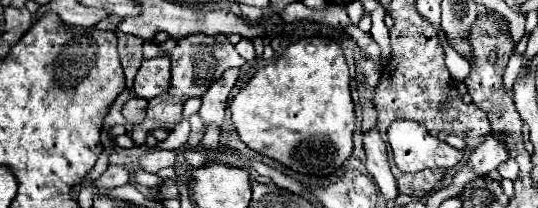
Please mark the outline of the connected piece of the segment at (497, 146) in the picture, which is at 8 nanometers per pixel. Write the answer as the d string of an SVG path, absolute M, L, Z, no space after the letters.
M487 134L485 142L479 144L479 146L471 152L467 164L475 170L477 176L487 176L491 170L495 170L495 168L497 168L501 162L505 162L507 158L509 158L509 154L507 154L503 142L501 142L497 136Z

